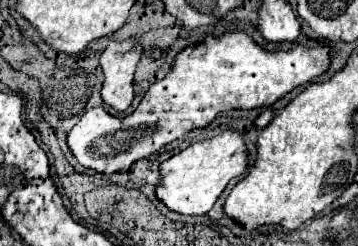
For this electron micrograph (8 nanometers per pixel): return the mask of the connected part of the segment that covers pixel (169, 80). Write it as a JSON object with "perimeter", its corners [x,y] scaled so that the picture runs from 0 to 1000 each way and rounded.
{"perimeter":[[[640,122],[612,154],[578,146],[567,171],[534,179],[489,228],[478,293],[411,366],[372,463],[338,488],[288,439],[237,455],[187,545],[187,593],[237,683],[288,707],[355,699],[388,642],[444,618],[534,528],[578,520],[612,463],[768,423],[818,358],[913,293],[919,260],[925,211],[913,187],[858,195],[824,179],[813,203],[751,211],[673,122]]]}

